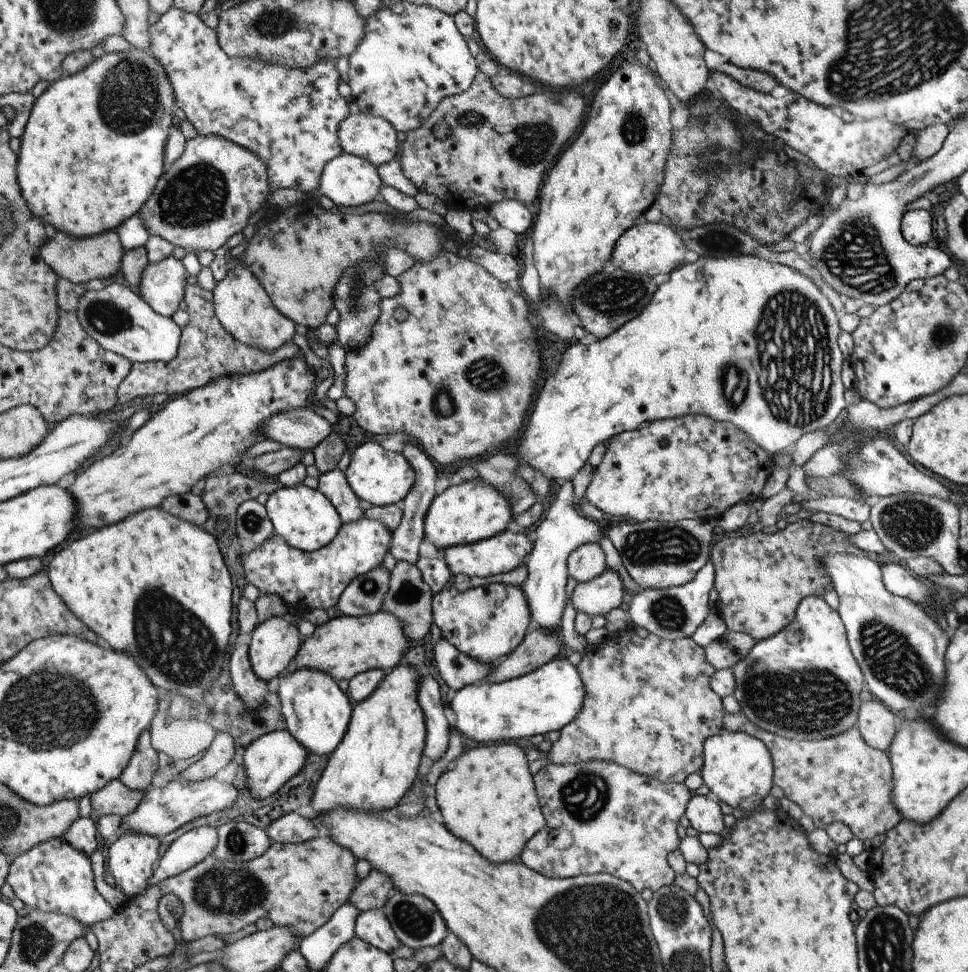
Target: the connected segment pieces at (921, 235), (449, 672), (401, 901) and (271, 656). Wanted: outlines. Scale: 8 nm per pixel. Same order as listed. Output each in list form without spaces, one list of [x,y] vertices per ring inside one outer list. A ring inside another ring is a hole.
[[[926,209],[906,211],[902,218],[902,236],[914,246],[926,245],[934,236],[935,226],[935,217],[931,211]]]
[[[444,638],[434,644],[433,652],[440,676],[456,691],[466,685],[483,681],[494,670],[494,663],[482,664],[460,652]]]
[[[394,889],[382,909],[390,921],[393,932],[404,946],[414,949],[436,947],[448,936],[449,930],[442,920],[440,911],[436,908],[436,904],[428,900],[426,896],[402,894]]]
[[[282,616],[257,624],[249,646],[249,658],[260,680],[268,682],[290,668],[300,648],[300,631],[296,628],[298,626],[288,624]]]

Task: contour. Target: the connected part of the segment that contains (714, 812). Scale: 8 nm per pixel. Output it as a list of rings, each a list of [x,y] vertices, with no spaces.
[[[692,791],[692,798],[686,806],[686,818],[698,832],[714,832],[721,834],[724,831],[724,816],[720,811],[717,799],[707,795],[698,795]]]

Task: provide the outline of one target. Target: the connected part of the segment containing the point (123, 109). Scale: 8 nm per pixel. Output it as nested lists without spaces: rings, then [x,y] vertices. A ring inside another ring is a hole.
[[[132,46],[126,52],[106,53],[100,58],[95,58],[92,64],[84,67],[84,70],[51,82],[46,91],[35,99],[30,118],[21,136],[20,154],[18,154],[18,184],[30,212],[33,212],[36,218],[44,220],[46,224],[50,224],[54,232],[63,232],[72,238],[90,238],[90,236],[98,236],[103,232],[115,230],[120,222],[134,216],[156,190],[157,183],[160,182],[163,175],[165,147],[169,140],[170,128],[172,128],[174,102],[176,102],[174,89],[170,86],[170,79],[169,76],[166,76],[164,66],[148,52]]]

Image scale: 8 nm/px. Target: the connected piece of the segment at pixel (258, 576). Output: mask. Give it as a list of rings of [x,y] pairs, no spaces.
[[[364,517],[358,522],[342,523],[337,538],[314,552],[294,548],[274,536],[243,555],[242,566],[249,584],[254,584],[261,594],[276,594],[286,605],[330,610],[357,576],[382,565],[390,548],[391,533],[382,522]]]

